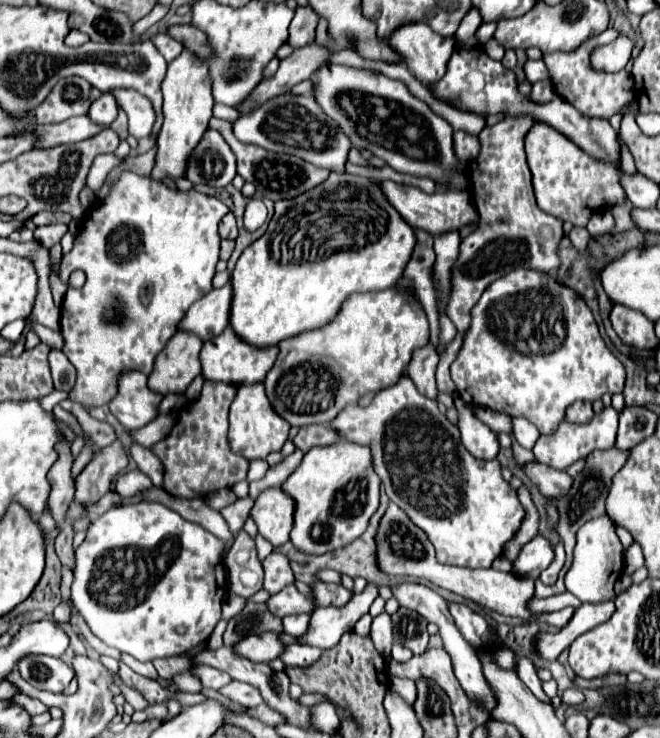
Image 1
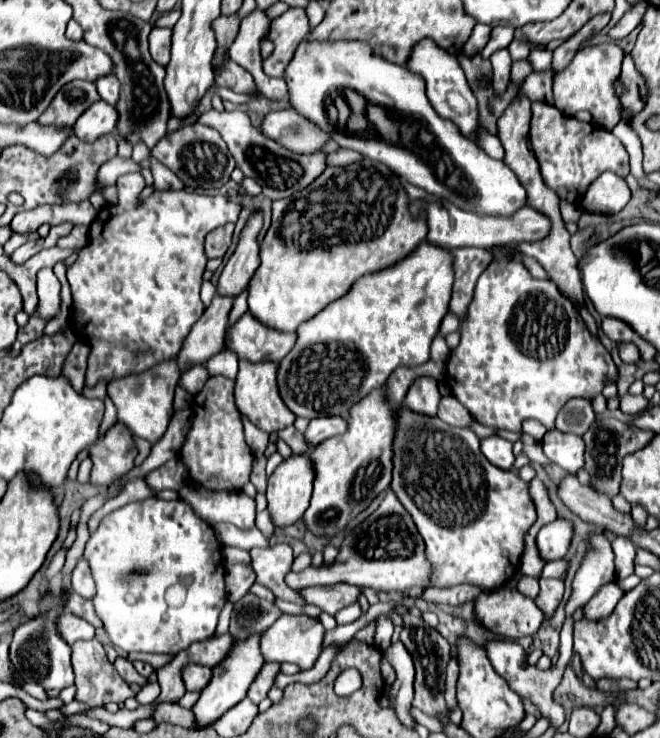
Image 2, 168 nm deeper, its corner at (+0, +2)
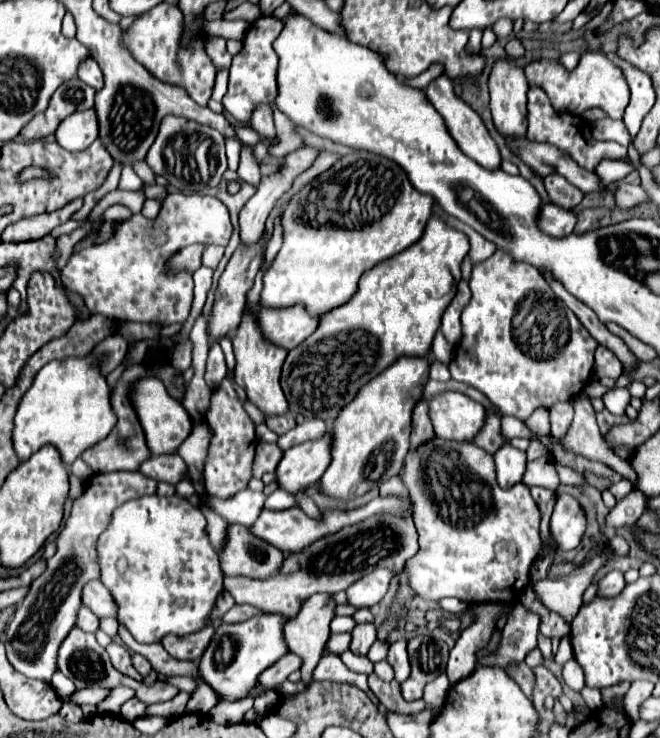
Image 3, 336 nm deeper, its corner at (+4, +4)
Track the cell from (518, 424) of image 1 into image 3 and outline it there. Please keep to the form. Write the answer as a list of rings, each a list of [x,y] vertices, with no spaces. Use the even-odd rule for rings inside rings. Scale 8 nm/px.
[[[536,410],[536,414],[532,414],[532,416],[526,420],[526,426],[528,426],[536,436],[546,436],[546,434],[550,434],[548,410]]]

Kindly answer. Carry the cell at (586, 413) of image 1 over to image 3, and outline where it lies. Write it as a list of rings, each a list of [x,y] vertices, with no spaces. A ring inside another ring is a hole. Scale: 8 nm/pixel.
[[[560,402],[556,406],[552,406],[550,410],[550,426],[552,426],[552,436],[560,438],[568,432],[570,424],[574,418],[574,410],[570,402]]]

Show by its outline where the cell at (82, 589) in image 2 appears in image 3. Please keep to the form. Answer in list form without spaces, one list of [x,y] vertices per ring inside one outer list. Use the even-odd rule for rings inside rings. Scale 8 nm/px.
[[[90,580],[82,590],[82,604],[90,608],[96,616],[114,616],[116,604],[112,602],[112,596],[108,590],[104,590],[100,580]]]

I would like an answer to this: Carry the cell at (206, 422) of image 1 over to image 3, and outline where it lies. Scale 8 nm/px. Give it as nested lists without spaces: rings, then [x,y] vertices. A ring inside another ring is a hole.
[[[222,380],[222,384],[214,388],[210,398],[210,408],[206,410],[204,418],[212,430],[212,440],[208,446],[208,456],[204,464],[204,476],[202,476],[204,486],[208,496],[230,498],[232,494],[244,490],[252,478],[252,460],[258,444],[254,434],[254,424],[244,412],[242,402],[238,402],[236,392],[228,380]]]

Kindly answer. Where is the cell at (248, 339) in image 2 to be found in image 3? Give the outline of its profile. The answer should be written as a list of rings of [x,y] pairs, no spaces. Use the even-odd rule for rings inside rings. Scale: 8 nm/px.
[[[292,306],[284,310],[260,308],[256,314],[256,322],[262,338],[284,350],[296,348],[318,326],[318,318],[312,318],[302,306]]]

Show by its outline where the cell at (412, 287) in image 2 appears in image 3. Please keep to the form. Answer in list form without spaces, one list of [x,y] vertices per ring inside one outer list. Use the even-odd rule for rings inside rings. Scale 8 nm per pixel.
[[[432,216],[424,238],[404,250],[404,254],[396,254],[396,258],[388,258],[388,262],[380,262],[360,278],[360,286],[356,294],[336,310],[320,316],[318,328],[292,352],[288,352],[280,384],[286,394],[288,406],[292,412],[302,414],[304,418],[320,418],[328,426],[340,414],[340,410],[354,400],[358,390],[384,372],[390,364],[394,364],[402,356],[426,356],[430,352],[436,330],[440,328],[440,318],[456,294],[458,282],[462,279],[461,264],[470,250],[468,238],[450,228],[438,216]]]

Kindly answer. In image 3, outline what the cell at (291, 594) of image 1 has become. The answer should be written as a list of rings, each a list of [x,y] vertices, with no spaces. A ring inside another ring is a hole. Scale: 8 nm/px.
[[[372,570],[372,574],[366,574],[346,590],[348,604],[354,608],[368,608],[378,604],[386,594],[392,576],[394,574],[390,570]]]

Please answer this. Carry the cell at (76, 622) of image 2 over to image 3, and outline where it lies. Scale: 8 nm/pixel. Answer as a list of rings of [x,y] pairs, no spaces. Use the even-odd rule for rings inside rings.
[[[82,606],[82,610],[76,616],[76,626],[80,630],[84,630],[84,632],[96,632],[96,628],[98,628],[98,616],[92,614],[86,606]]]

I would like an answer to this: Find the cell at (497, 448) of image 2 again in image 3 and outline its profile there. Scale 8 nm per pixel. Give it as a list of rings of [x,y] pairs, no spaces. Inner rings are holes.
[[[504,444],[494,452],[494,464],[498,484],[502,488],[514,486],[522,480],[522,474],[526,470],[526,452],[514,448],[512,444]]]

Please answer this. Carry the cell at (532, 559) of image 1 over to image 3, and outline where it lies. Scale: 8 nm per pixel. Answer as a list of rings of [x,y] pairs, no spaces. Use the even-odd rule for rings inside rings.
[[[560,494],[556,498],[556,506],[550,518],[550,534],[556,542],[556,548],[558,550],[576,548],[582,540],[584,528],[586,528],[584,510],[572,496]]]

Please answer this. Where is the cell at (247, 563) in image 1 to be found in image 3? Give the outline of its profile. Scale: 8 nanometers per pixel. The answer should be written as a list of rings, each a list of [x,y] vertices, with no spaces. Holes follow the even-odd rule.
[[[246,488],[226,500],[208,496],[206,504],[210,510],[214,510],[228,524],[250,526],[258,518],[258,514],[264,506],[264,500],[266,500],[266,496],[262,492],[252,492],[250,488]]]

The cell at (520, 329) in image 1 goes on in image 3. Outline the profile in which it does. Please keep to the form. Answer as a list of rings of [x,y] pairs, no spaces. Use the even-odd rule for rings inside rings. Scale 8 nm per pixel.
[[[496,250],[490,258],[472,268],[470,290],[472,298],[462,310],[462,338],[458,344],[460,352],[456,352],[448,370],[452,380],[470,384],[472,388],[486,394],[486,398],[494,404],[496,410],[486,410],[484,426],[474,438],[482,450],[494,454],[502,444],[510,443],[501,434],[504,414],[528,418],[536,408],[552,408],[556,402],[572,400],[578,392],[582,392],[594,368],[594,350],[598,342],[584,330],[584,326],[580,326],[572,310],[568,310],[564,302],[554,296],[542,274],[526,262],[516,262],[506,250]],[[566,330],[570,332],[568,340],[564,340]]]

